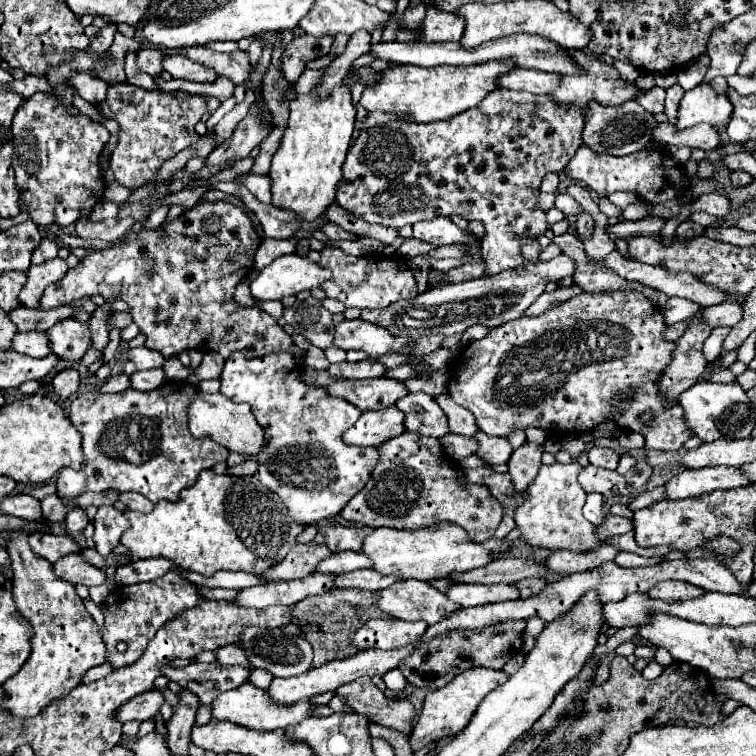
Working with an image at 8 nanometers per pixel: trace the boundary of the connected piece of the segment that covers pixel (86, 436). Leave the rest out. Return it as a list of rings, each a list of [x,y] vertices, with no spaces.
[[[166,380],[152,392],[138,392],[128,388],[122,394],[100,394],[100,392],[78,394],[70,408],[70,422],[82,434],[82,452],[86,460],[82,470],[62,468],[58,472],[56,488],[62,504],[66,506],[66,512],[74,510],[74,496],[88,490],[94,492],[130,490],[130,492],[140,492],[150,502],[158,502],[158,500],[174,502],[180,490],[190,488],[204,468],[212,468],[216,462],[224,462],[230,454],[224,446],[216,444],[210,438],[194,438],[188,430],[186,406],[194,398],[194,394],[196,394],[196,386],[190,386],[188,382],[176,382],[176,380]]]

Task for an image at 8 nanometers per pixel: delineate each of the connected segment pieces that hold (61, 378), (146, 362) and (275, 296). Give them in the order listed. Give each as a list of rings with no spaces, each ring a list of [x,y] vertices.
[[[72,368],[62,370],[62,372],[58,372],[58,374],[54,376],[52,384],[54,384],[54,390],[56,390],[56,394],[58,394],[60,398],[70,398],[70,396],[74,396],[74,394],[78,392],[80,372],[78,372],[78,370],[72,370]]]
[[[144,346],[140,348],[130,348],[128,350],[128,358],[130,362],[136,364],[138,370],[148,370],[148,368],[160,368],[164,364],[162,354],[158,354],[156,350],[148,350]]]
[[[288,254],[262,268],[252,280],[250,292],[256,302],[282,300],[286,296],[296,296],[302,290],[312,290],[326,278],[330,278],[328,270],[306,260],[304,256]]]

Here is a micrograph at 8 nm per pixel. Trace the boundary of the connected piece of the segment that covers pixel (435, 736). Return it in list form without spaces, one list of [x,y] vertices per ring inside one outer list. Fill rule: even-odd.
[[[470,668],[470,670],[464,670],[462,674],[458,674],[450,684],[434,690],[434,692],[428,692],[424,698],[422,714],[410,736],[412,750],[420,750],[420,748],[428,746],[430,742],[442,740],[446,736],[444,732],[460,732],[466,726],[466,722],[470,720],[470,716],[474,714],[474,710],[478,708],[478,704],[484,700],[484,696],[488,692],[492,692],[496,686],[504,684],[506,680],[508,680],[508,676],[500,670]]]

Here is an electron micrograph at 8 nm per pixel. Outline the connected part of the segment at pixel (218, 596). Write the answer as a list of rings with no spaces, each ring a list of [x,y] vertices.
[[[200,586],[200,590],[202,590],[204,598],[208,598],[208,600],[232,600],[236,596],[236,590],[220,590],[220,588],[208,590],[208,588],[202,588],[202,586]]]

